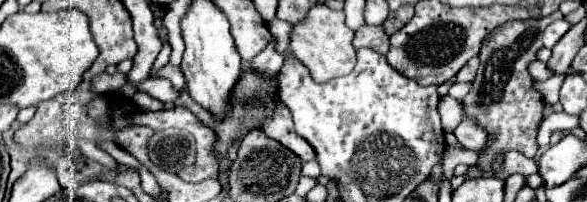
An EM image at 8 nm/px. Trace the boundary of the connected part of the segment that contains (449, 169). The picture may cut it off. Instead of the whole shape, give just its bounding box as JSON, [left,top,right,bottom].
[443,147,477,179]

